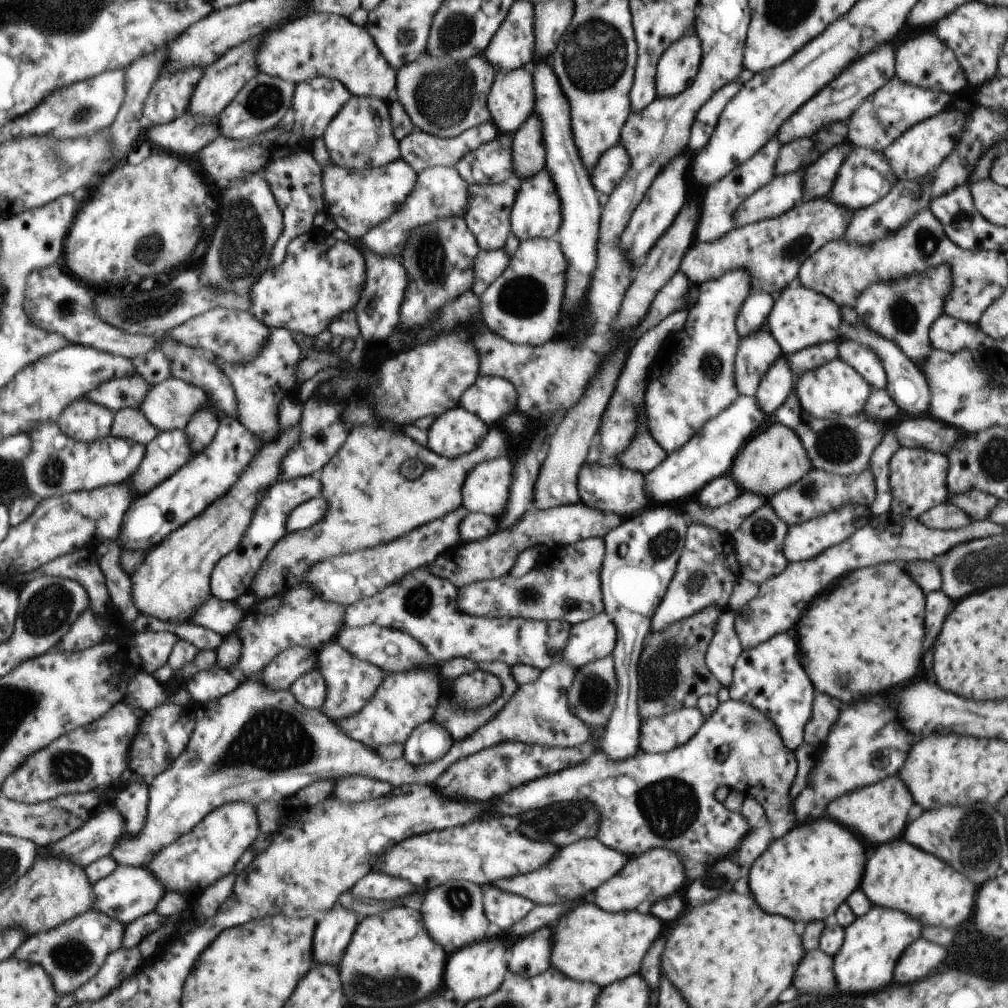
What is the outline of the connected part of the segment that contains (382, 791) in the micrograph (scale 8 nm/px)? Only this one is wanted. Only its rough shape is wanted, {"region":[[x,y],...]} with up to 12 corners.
{"region":[[367,776],[334,781],[342,802],[369,801],[390,794],[392,785]]}

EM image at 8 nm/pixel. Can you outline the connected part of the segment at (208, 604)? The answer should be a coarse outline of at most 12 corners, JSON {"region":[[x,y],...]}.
{"region":[[213,596],[190,616],[189,624],[225,637],[245,612],[236,602]]}

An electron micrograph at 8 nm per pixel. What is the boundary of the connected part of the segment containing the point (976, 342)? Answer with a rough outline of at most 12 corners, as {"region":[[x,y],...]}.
{"region":[[944,314],[932,323],[934,349],[989,351],[994,339]]}

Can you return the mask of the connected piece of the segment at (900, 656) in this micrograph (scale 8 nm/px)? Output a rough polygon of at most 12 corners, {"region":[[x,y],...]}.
{"region":[[849,572],[802,612],[801,663],[837,703],[914,678],[924,596]]}

